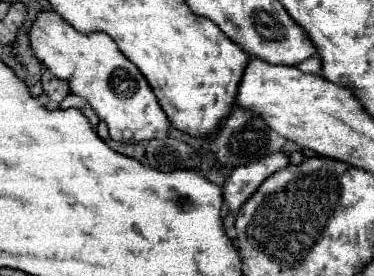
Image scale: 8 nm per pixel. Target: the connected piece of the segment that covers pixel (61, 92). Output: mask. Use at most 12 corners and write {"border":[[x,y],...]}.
{"border":[[44,71],[42,87],[52,101],[62,101],[68,91],[68,81],[56,79]]}

